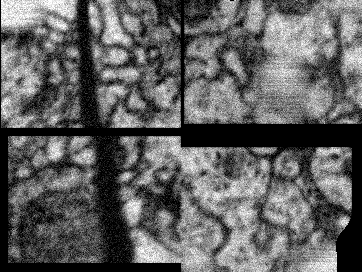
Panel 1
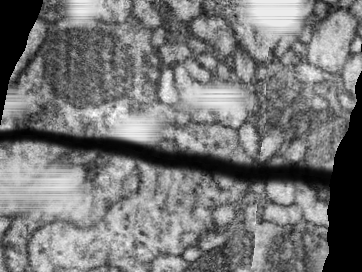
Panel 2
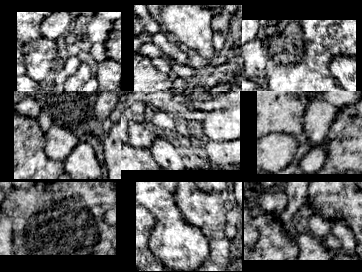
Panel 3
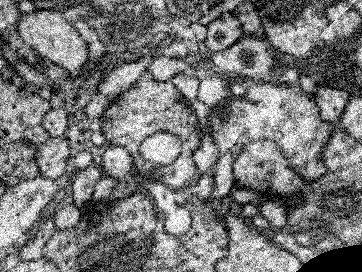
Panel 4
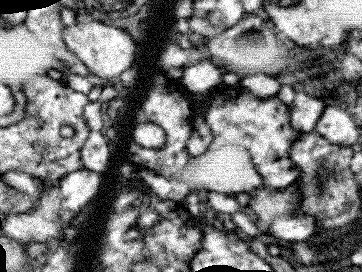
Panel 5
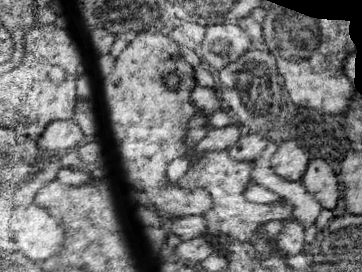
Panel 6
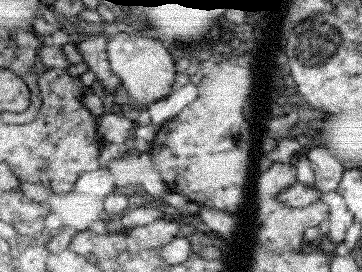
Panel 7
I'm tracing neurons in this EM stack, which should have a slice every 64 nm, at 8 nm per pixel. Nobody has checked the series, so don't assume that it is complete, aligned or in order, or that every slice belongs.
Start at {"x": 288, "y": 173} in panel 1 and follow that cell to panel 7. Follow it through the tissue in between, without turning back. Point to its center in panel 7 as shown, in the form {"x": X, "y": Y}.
{"x": 352, "y": 188}

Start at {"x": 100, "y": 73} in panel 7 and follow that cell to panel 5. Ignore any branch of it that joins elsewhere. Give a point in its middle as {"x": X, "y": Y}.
{"x": 43, "y": 21}

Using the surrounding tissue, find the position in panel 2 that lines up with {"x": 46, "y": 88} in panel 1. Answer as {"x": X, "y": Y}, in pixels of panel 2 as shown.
{"x": 254, "y": 56}

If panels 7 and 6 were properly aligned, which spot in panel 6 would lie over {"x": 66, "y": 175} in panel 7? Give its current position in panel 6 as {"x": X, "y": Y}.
{"x": 41, "y": 124}

